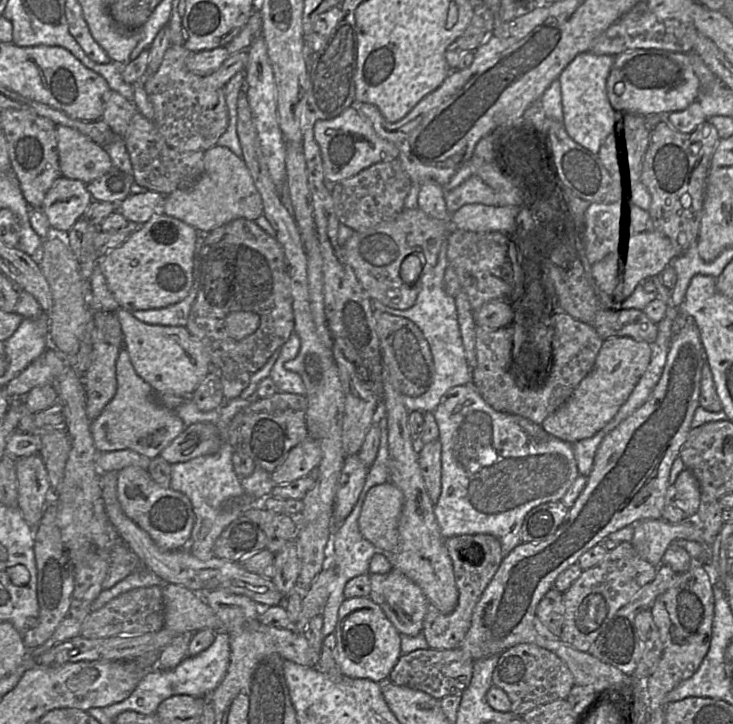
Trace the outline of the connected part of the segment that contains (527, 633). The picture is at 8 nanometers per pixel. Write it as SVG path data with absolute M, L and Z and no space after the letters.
M688 319L671 341L663 373L650 397L603 438L587 483L564 522L544 541L521 542L503 558L475 606L471 626L459 646L474 661L500 655L520 643L531 643L556 654L569 668L575 685L592 687L594 696L609 695L626 688L632 677L616 667L560 639L552 642L544 639L534 626L536 608L557 577L611 533L643 520L662 519L670 470L680 455L692 429L694 413L700 406L705 359L700 331L693 319Z

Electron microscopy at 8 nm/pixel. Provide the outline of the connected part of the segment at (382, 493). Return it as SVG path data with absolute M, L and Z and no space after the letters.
M390 481L375 485L367 492L358 519L359 531L362 536L371 542L378 551L391 553L398 544L398 523L404 504L404 495Z

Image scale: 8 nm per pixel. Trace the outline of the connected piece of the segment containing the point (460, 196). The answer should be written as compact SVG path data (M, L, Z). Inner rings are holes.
M474 174L454 189L445 191L444 200L450 214L466 204L497 206L494 191Z

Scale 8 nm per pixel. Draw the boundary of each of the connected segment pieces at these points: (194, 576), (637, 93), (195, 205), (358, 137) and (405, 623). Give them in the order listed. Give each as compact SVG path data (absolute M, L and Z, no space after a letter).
M101 472L100 484L105 513L124 543L138 556L141 567L151 570L166 583L178 584L196 593L226 590L234 594L247 596L253 601L269 607L283 605L284 596L278 591L271 579L245 570L236 561L220 559L215 556L202 561L193 556L186 548L162 550L151 536L127 517L122 510L117 498L117 472Z
M633 49L617 55L606 82L607 97L617 112L649 115L686 109L698 100L700 81L689 53L662 49Z
M216 145L205 152L204 172L198 181L189 188L177 189L166 196L164 213L185 222L197 230L209 233L239 218L256 221L263 214L263 202L243 158L238 157L227 147Z
M354 107L334 119L317 121L314 137L321 149L325 179L332 183L351 178L374 164L392 161L399 156L396 145L381 138L372 123Z
M396 569L386 574L370 574L369 598L381 607L400 634L416 636L422 633L429 602L421 588Z

